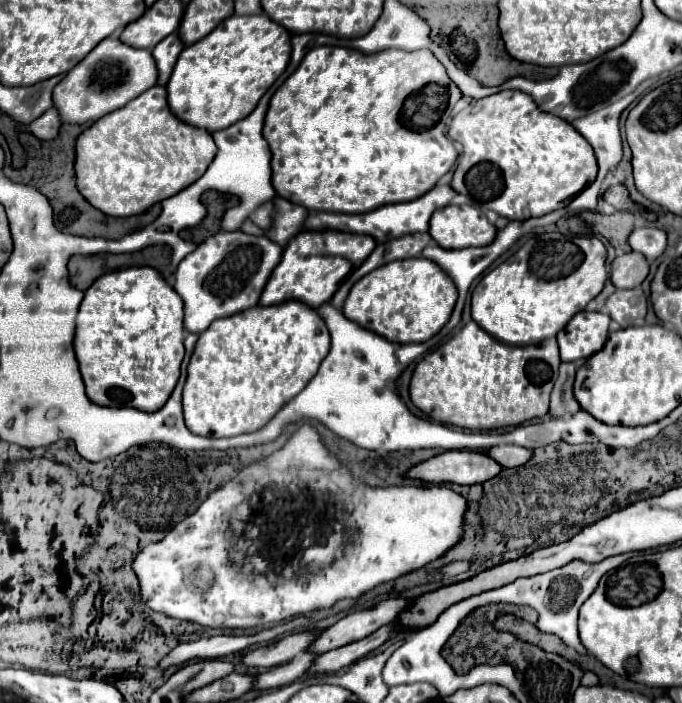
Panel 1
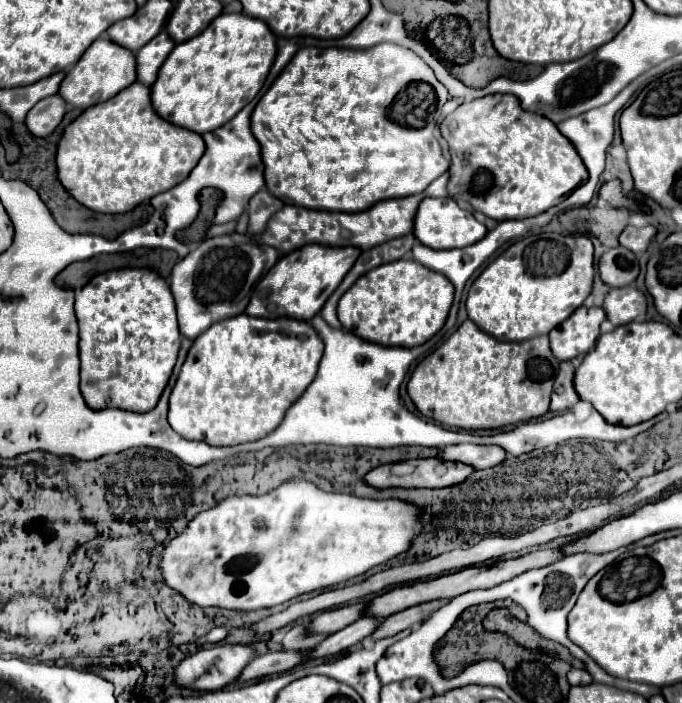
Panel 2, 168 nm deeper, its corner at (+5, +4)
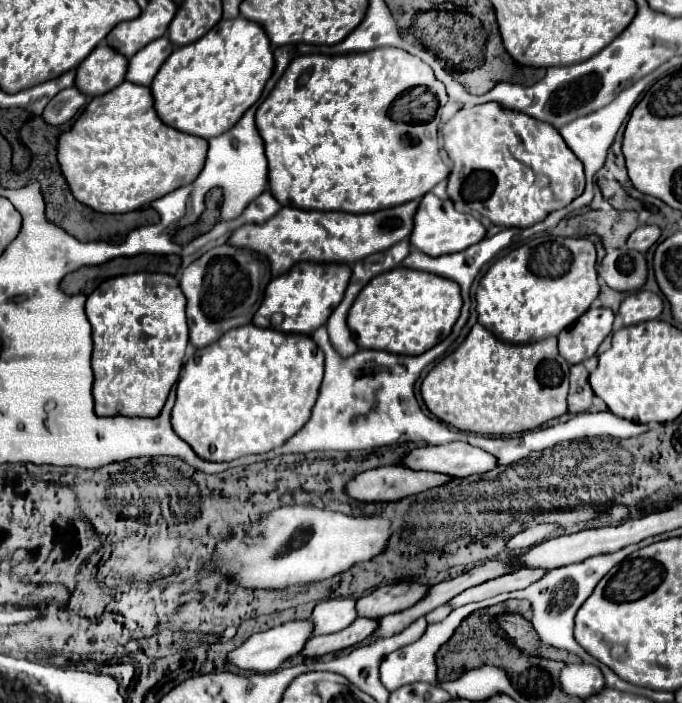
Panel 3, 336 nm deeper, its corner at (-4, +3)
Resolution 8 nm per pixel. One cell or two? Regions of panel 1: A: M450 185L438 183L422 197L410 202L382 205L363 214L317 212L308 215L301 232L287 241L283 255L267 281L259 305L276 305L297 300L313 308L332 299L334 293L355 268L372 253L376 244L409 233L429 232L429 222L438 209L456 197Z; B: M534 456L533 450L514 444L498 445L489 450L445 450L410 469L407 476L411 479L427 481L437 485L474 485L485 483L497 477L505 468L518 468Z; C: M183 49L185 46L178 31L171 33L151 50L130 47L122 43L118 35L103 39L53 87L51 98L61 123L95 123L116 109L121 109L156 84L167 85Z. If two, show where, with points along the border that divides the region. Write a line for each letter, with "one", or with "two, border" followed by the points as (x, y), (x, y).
A: two, border (304, 227), (313, 229), (329, 227), (336, 230), (369, 234), (378, 242)
B: two, border (483, 451), (497, 460), (504, 468)
C: two, border (151, 50), (151, 55), (157, 68), (157, 83)

